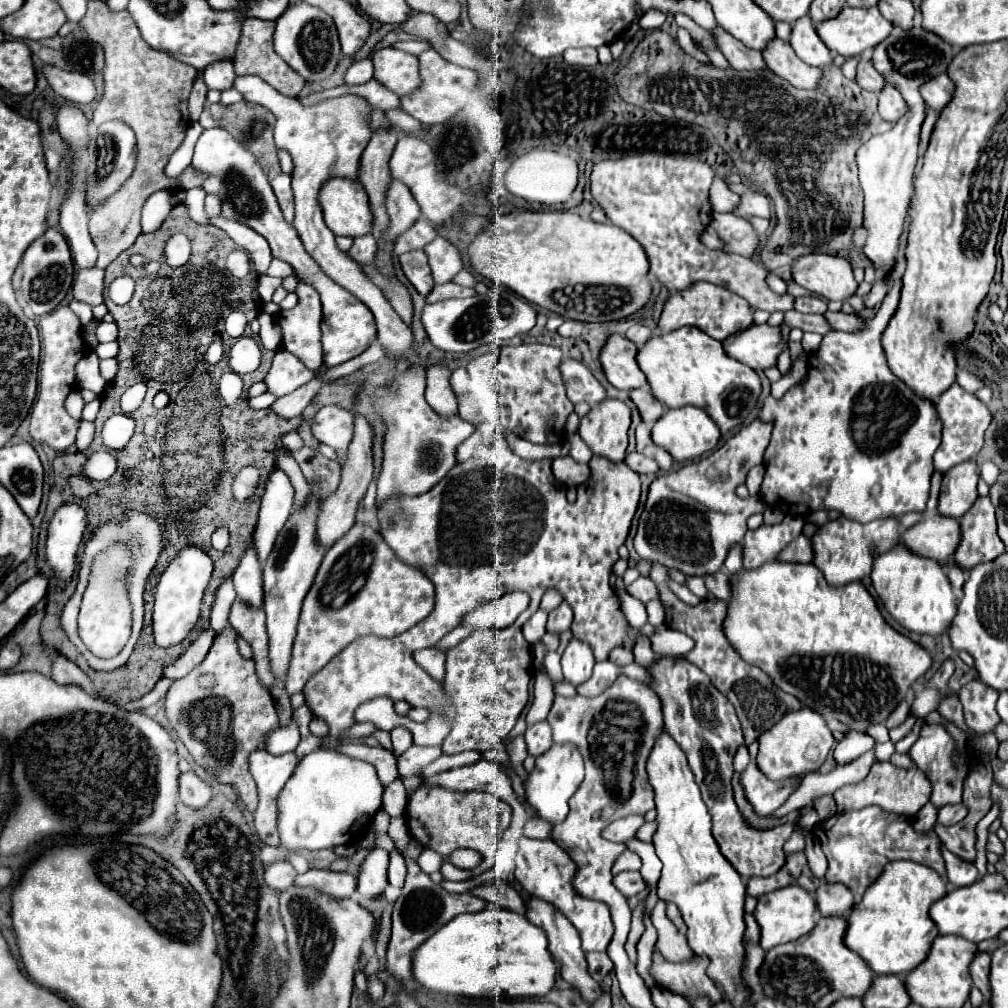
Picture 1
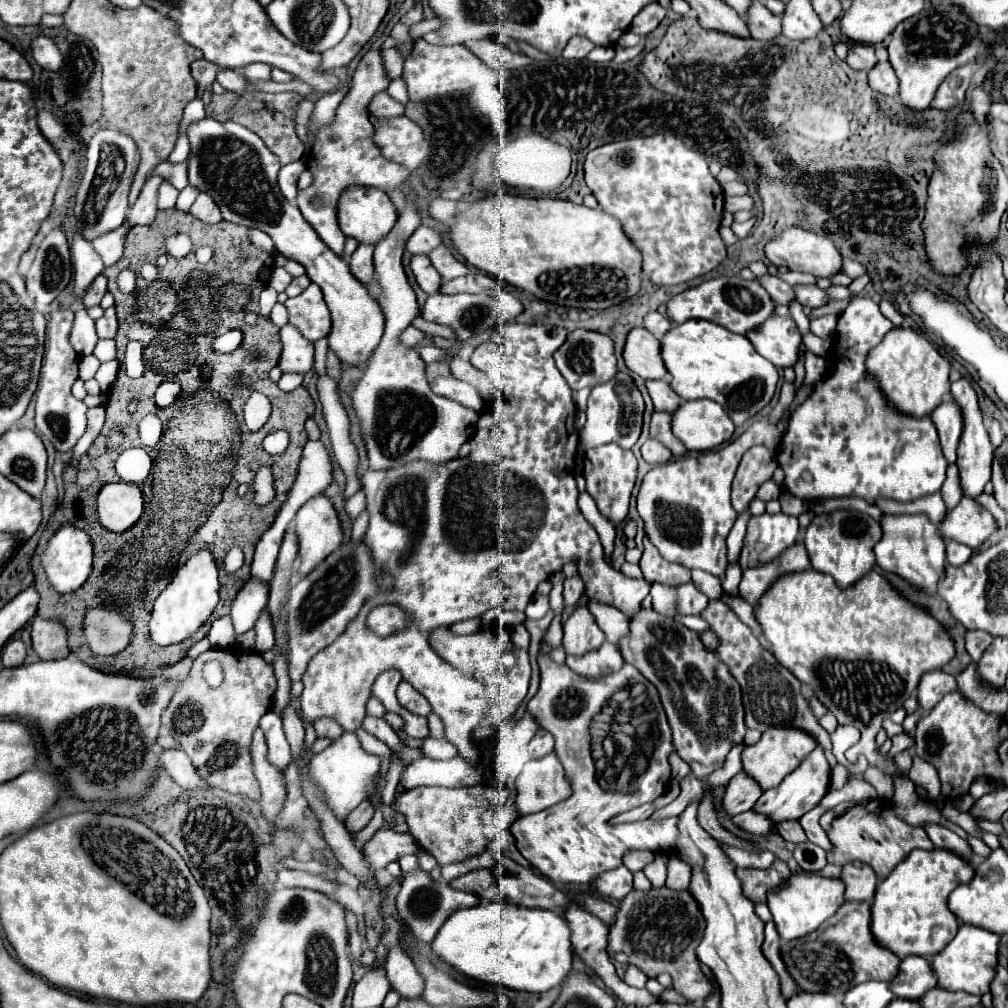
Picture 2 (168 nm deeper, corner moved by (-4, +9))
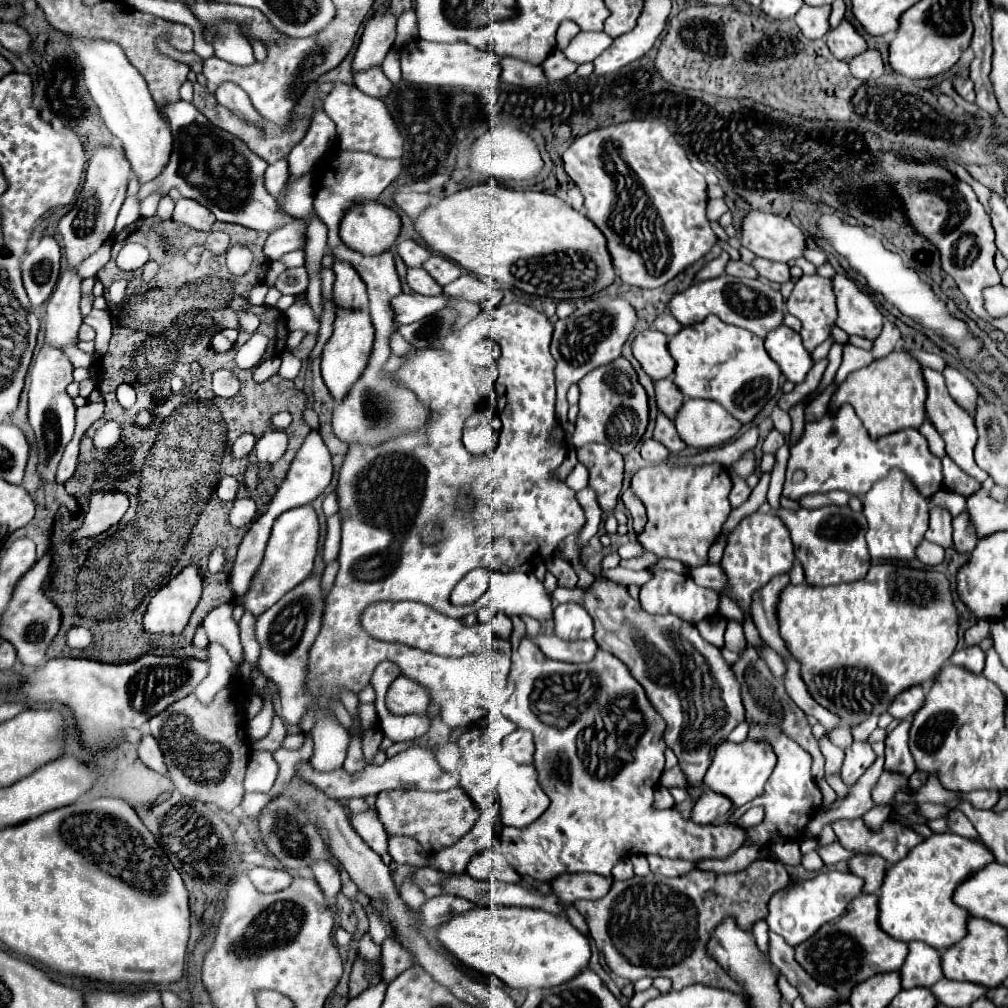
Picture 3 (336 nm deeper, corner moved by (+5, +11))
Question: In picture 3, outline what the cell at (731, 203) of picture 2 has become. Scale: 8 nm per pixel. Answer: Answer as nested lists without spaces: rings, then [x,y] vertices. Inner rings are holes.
[[[719,198],[719,200],[709,200],[709,204],[707,204],[707,216],[709,216],[709,220],[719,220],[719,216],[725,214],[727,210],[729,210],[729,208],[727,208],[727,204],[725,204],[723,198]]]

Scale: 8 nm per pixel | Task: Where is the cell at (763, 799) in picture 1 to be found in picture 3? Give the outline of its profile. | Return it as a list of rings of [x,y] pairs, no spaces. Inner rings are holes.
[[[707,790],[697,800],[691,820],[697,822],[697,824],[721,822],[721,820],[725,820],[729,816],[731,806],[733,806],[733,802],[727,796],[721,796],[719,792],[713,792],[713,790]]]

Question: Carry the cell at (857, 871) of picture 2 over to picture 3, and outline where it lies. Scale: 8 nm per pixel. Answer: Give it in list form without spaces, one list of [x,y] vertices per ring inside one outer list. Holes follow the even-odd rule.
[[[857,854],[851,860],[847,860],[847,868],[851,874],[859,876],[865,880],[863,884],[863,894],[877,894],[881,888],[881,880],[885,876],[885,860],[879,856],[865,856]]]

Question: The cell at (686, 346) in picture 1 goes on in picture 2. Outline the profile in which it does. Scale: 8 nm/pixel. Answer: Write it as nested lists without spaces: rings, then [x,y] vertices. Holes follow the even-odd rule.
[[[688,320],[672,326],[662,338],[662,358],[672,376],[670,386],[682,400],[714,400],[724,406],[736,426],[764,410],[776,392],[776,366],[762,358],[746,336],[708,320]]]

